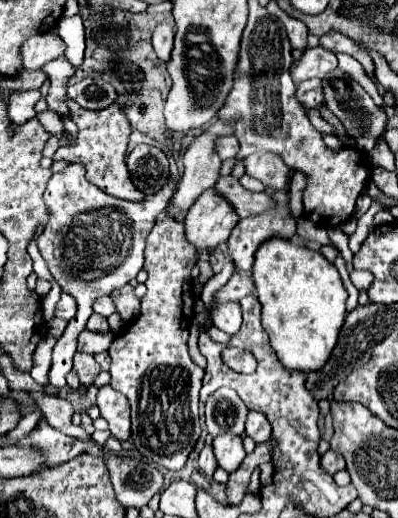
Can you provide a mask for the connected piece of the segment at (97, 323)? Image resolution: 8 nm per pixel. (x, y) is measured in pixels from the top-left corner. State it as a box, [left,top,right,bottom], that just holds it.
[87,313,109,333]

